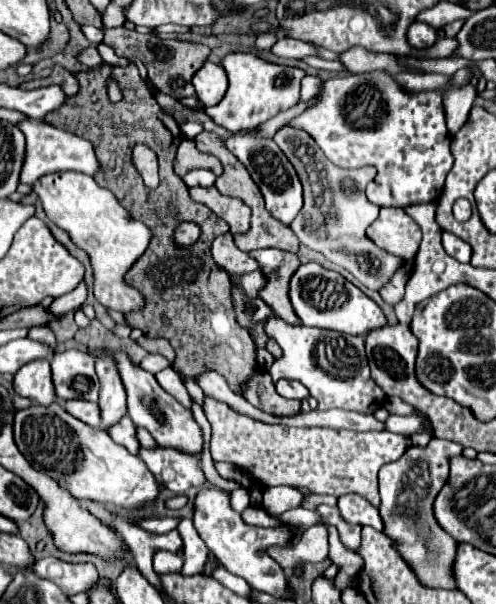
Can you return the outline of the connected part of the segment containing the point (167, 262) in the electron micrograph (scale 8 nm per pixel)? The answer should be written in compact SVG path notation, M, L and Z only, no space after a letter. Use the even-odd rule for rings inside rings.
M135 62L127 66L109 66L99 64L97 68L75 72L79 80L79 92L65 98L65 102L49 112L45 120L49 124L61 126L89 142L93 142L99 170L95 180L99 186L109 188L121 206L129 210L135 220L141 220L151 228L151 240L143 256L129 268L125 282L137 288L145 300L145 306L137 312L125 314L125 320L131 328L143 330L149 338L167 338L177 352L175 372L195 378L197 370L217 370L233 386L233 392L239 392L239 384L249 378L249 374L259 372L255 362L255 342L249 332L237 326L233 306L231 306L231 282L227 272L223 272L213 256L211 244L219 234L229 232L229 224L215 216L203 204L191 200L185 182L173 172L173 160L183 132L179 130L173 116L161 112L155 96L149 92L145 82L139 76ZM115 80L123 92L121 102L111 102L107 96L107 84ZM141 142L147 144L159 158L159 176L161 182L157 188L147 188L131 164L131 148ZM183 222L195 222L201 226L199 244L179 248L173 244L173 228Z

